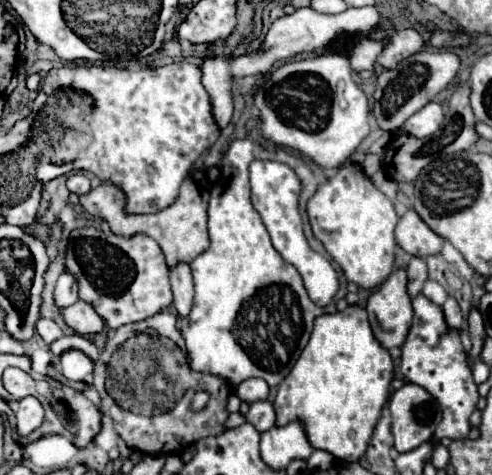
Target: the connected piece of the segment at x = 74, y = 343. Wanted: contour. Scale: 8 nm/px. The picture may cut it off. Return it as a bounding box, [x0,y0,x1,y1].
[51,334,99,362]

